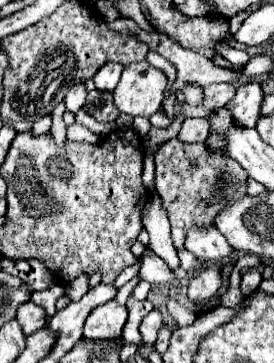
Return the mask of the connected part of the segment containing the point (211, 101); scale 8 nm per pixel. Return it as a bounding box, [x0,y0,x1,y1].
[178,84,236,118]

